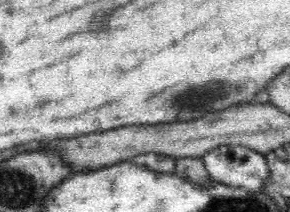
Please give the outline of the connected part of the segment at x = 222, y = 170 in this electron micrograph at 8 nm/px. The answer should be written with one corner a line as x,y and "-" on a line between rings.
223,145
200,158
214,182
249,192
261,192
269,181
269,166
264,154
252,149

